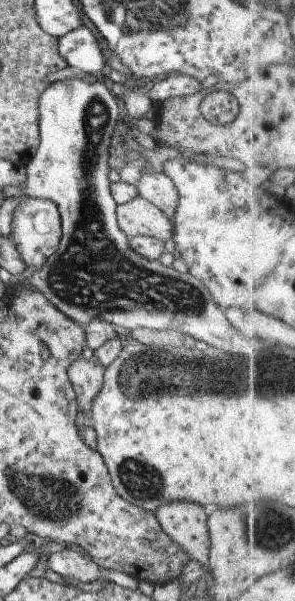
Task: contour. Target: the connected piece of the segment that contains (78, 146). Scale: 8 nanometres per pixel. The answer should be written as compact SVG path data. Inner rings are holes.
M100 77L92 83L85 82L84 79L85 78L67 78L61 81L55 81L54 83L51 82L51 84L48 84L47 88L39 94L39 144L37 145L35 154L31 157L31 160L24 166L25 176L27 176L27 180L25 181L25 194L29 194L30 197L39 197L43 200L49 200L49 202L55 204L57 212L60 214L61 238L59 239L57 250L55 250L55 252L45 260L41 265L41 268L39 268L37 272L33 273L32 276L25 278L27 284L29 284L31 288L35 288L37 292L41 292L41 294L45 296L45 300L47 300L51 306L55 306L59 312L65 314L65 316L69 317L73 322L76 322L81 327L85 326L85 324L89 324L91 320L102 320L116 328L118 331L127 330L129 332L131 328L137 328L137 326L141 326L141 328L151 328L153 330L171 329L187 334L187 336L191 336L194 340L201 340L201 342L208 344L209 347L217 348L217 350L221 350L221 352L225 352L225 354L235 354L235 357L258 357L263 354L263 352L266 352L267 347L272 348L275 345L278 345L263 340L254 332L246 331L239 325L236 318L229 315L227 312L222 311L220 308L217 308L217 306L213 304L213 299L203 284L201 284L196 278L193 278L188 272L179 273L171 266L161 265L159 261L145 260L145 258L139 256L139 254L135 254L135 252L127 246L128 238L123 234L123 232L121 232L121 230L119 230L119 226L117 226L117 218L115 214L117 204L113 198L111 198L110 182L107 179L107 172L110 170L107 166L107 158L109 158L109 152L107 150L109 150L109 142L111 142L111 134L113 134L113 126L115 126L115 122L117 122L117 116L120 116L121 113L120 102L116 97L115 91L108 90Z

